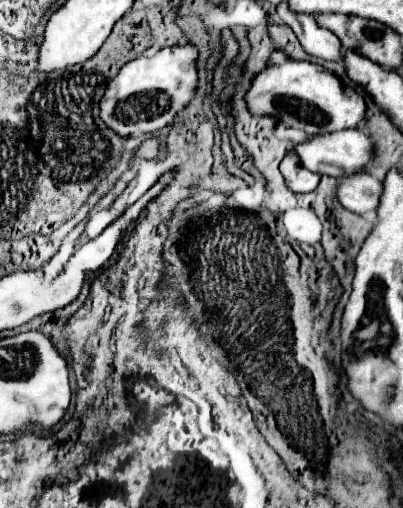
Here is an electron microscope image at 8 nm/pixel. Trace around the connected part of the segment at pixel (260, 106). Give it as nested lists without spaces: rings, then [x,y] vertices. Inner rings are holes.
[[[290,60],[282,66],[268,66],[258,74],[246,94],[246,102],[254,114],[272,114],[278,122],[306,130],[314,136],[356,128],[356,124],[366,118],[366,102],[354,88],[342,88],[340,80],[324,66],[298,60]]]

